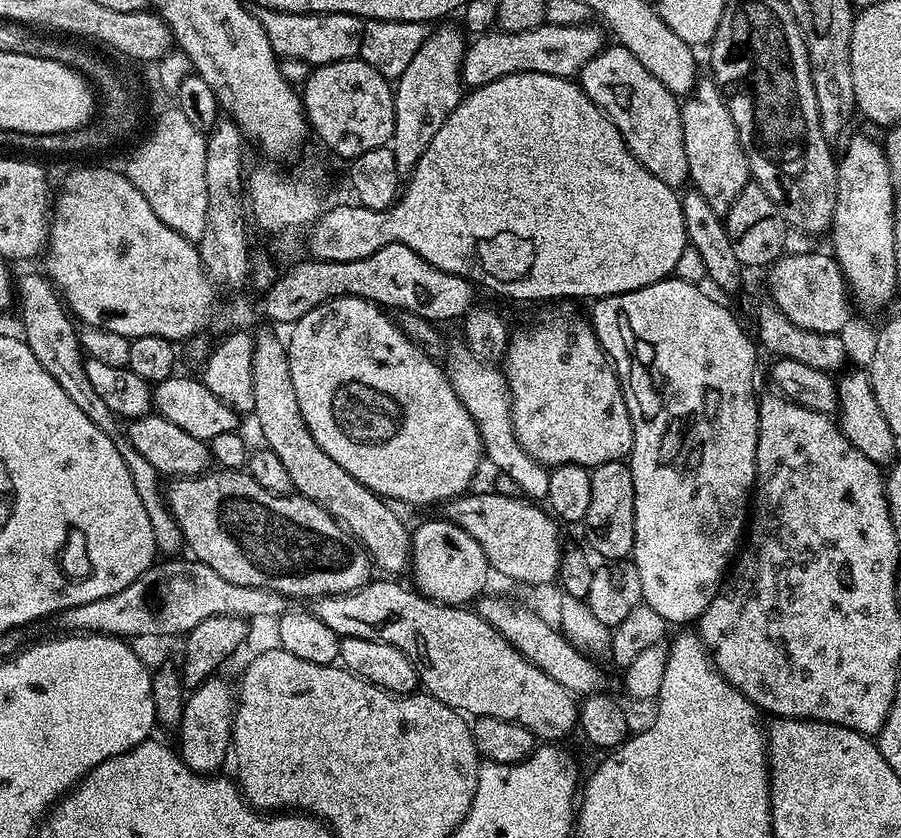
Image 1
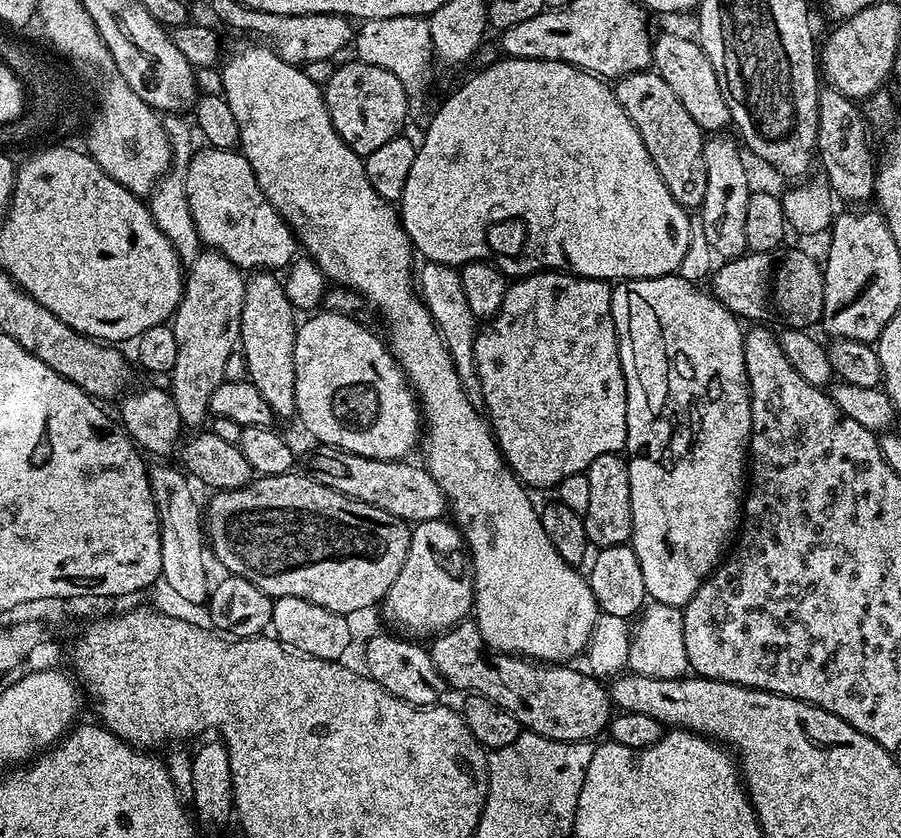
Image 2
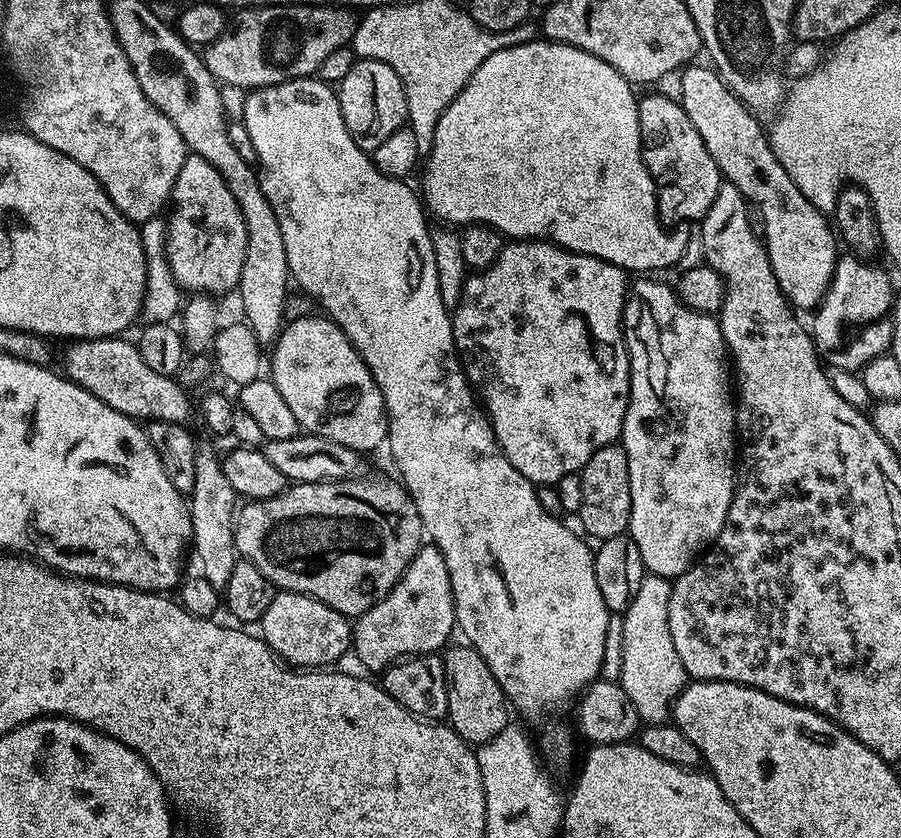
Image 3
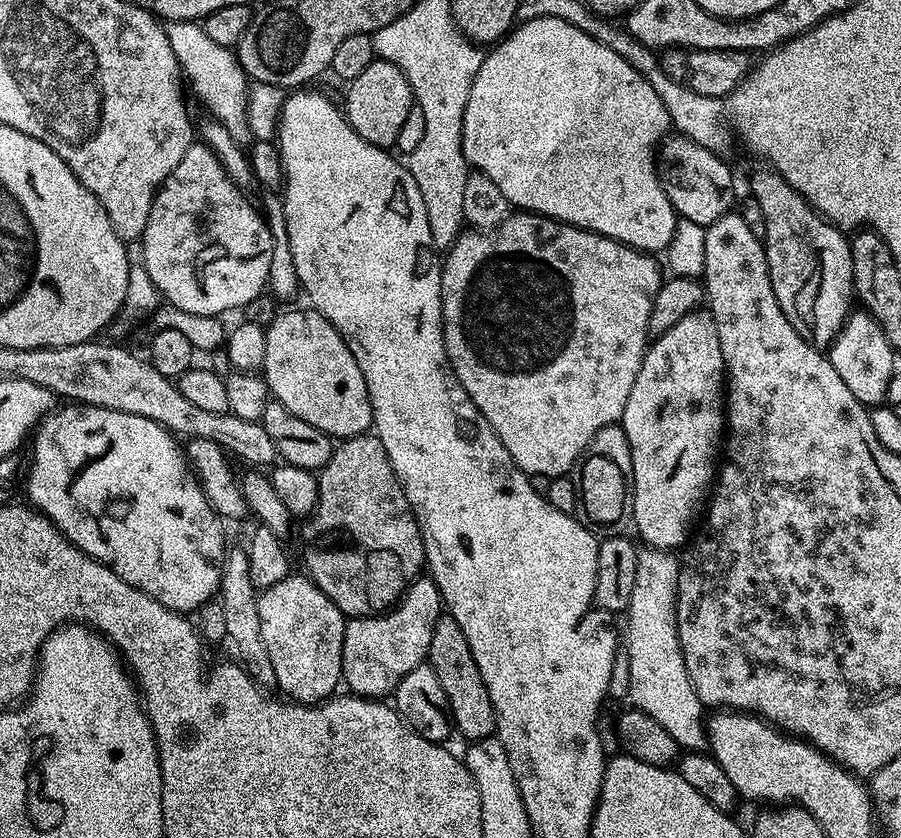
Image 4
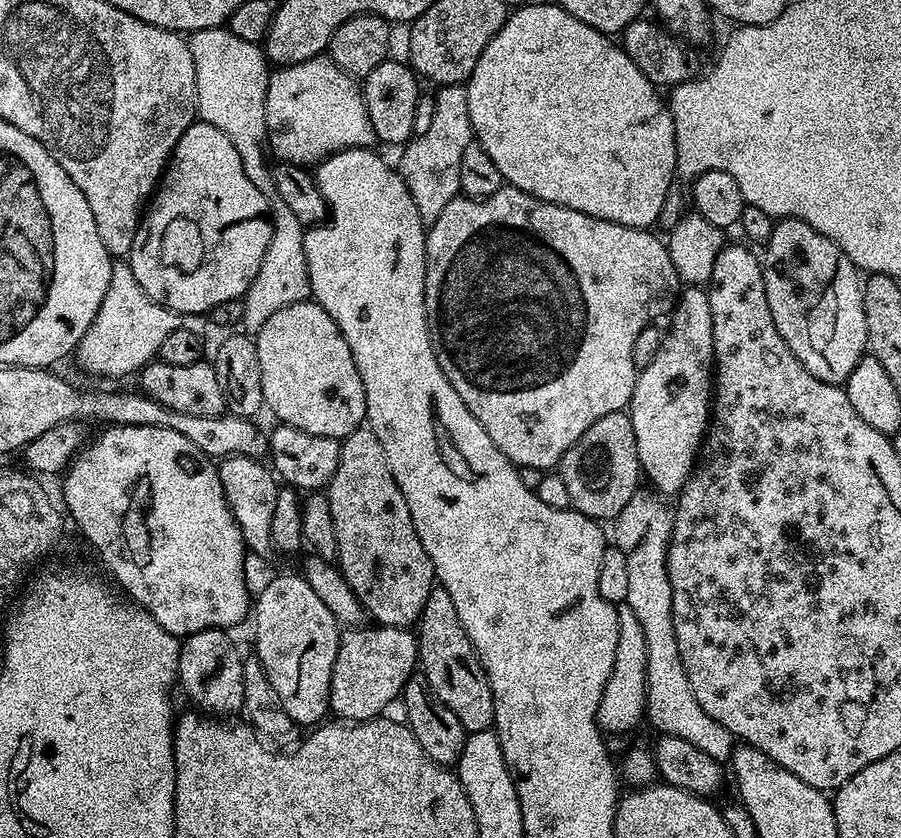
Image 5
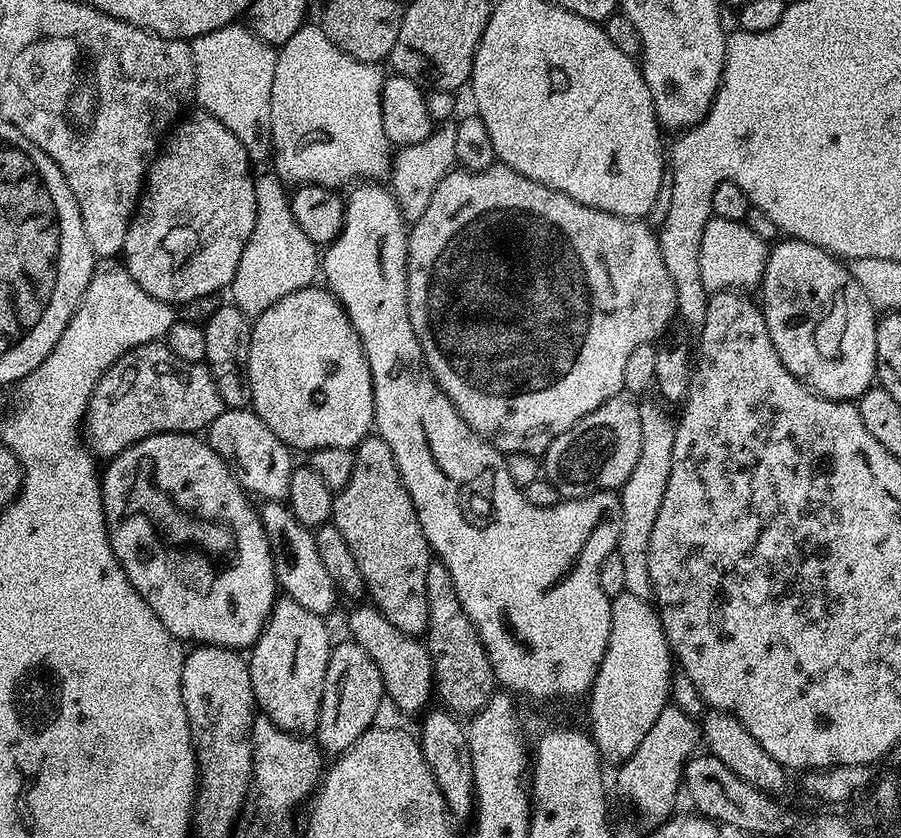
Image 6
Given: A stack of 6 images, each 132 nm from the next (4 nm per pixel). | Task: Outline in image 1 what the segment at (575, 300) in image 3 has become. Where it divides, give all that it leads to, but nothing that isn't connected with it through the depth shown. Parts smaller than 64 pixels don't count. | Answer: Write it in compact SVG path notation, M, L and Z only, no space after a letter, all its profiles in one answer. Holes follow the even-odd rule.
M564 302L553 312L544 312L529 328L513 331L508 342L508 353L502 361L504 377L508 379L508 394L512 398L514 434L539 464L549 469L560 464L577 464L594 469L599 464L624 460L632 455L632 419L626 406L624 391L616 370L598 342L591 323L584 320Z

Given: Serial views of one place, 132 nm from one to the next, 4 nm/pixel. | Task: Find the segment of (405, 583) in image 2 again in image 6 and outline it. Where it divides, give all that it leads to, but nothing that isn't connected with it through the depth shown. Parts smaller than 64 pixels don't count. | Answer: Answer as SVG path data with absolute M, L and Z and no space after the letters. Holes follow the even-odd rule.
M351 638L337 643L326 666L326 682L320 703L320 717L314 733L321 749L328 754L346 751L359 740L363 732L377 723L380 703L385 703L384 679L368 652L362 650Z

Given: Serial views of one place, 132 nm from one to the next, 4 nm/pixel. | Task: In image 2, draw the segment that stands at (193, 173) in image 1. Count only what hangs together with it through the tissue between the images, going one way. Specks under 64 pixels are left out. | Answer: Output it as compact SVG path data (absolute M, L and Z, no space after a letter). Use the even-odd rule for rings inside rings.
M168 114L163 117L168 141L172 143L172 166L168 169L168 173L158 181L152 195L147 197L146 203L149 214L154 218L154 226L158 226L162 234L166 234L166 238L180 255L181 265L191 266L200 257L202 245L190 214L190 202L186 199L186 170L194 151L194 143L192 144L193 129L190 124L190 129L188 129L188 124L184 119L185 117L180 114Z

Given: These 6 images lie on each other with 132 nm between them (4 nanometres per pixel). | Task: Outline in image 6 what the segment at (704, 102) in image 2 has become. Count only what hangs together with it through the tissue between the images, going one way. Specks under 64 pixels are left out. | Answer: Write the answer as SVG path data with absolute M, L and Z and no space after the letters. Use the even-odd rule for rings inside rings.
M784 238L771 245L762 281L763 288L764 300L762 299L762 307L766 318L766 326L770 330L770 342L774 342L774 350L778 350L778 358L782 358L782 366L786 366L786 370L790 370L790 374L794 374L794 378L798 378L808 388L817 392L820 396L824 396L827 400L859 401L863 392L873 387L876 380L876 321L878 313L866 298L862 286L858 286L858 282L854 282L847 263L841 262L837 257L810 242Z

